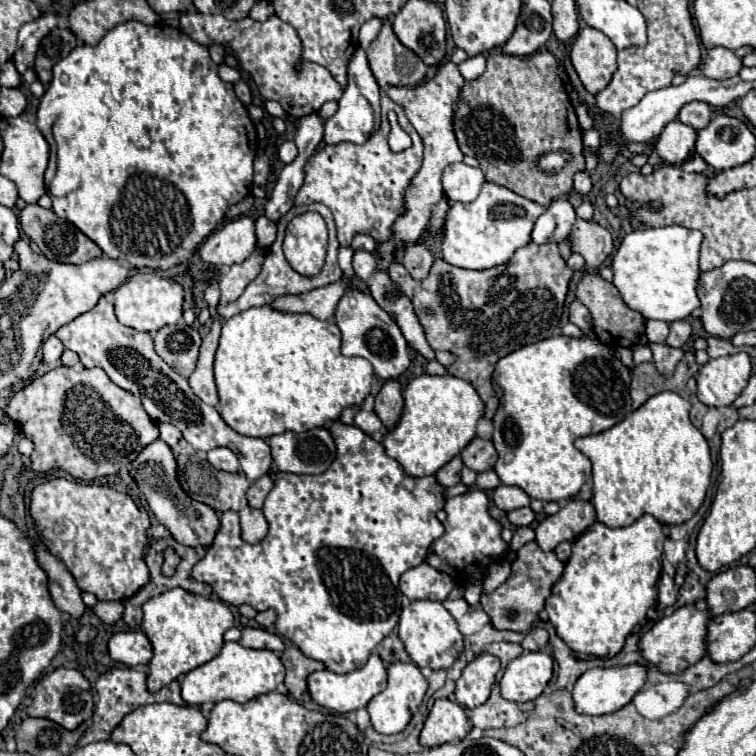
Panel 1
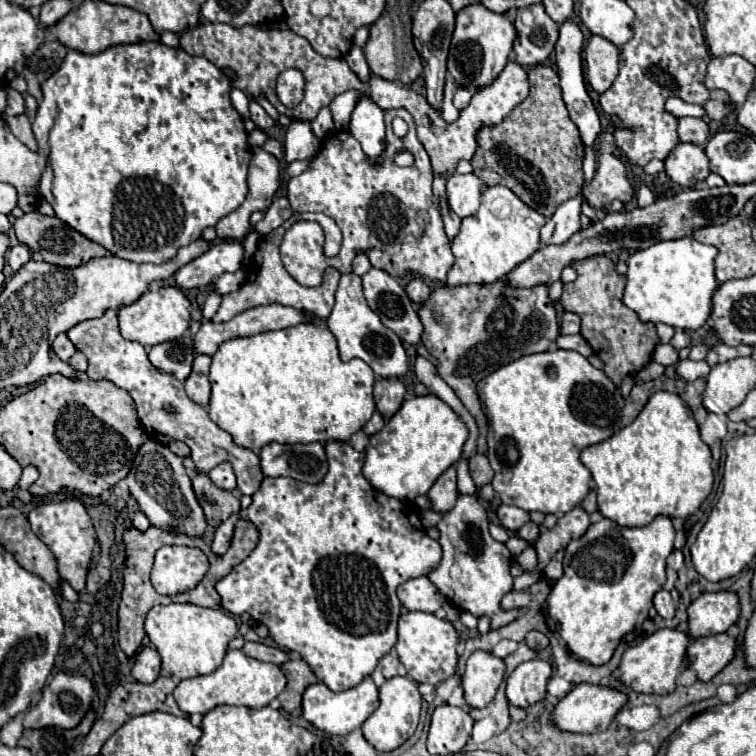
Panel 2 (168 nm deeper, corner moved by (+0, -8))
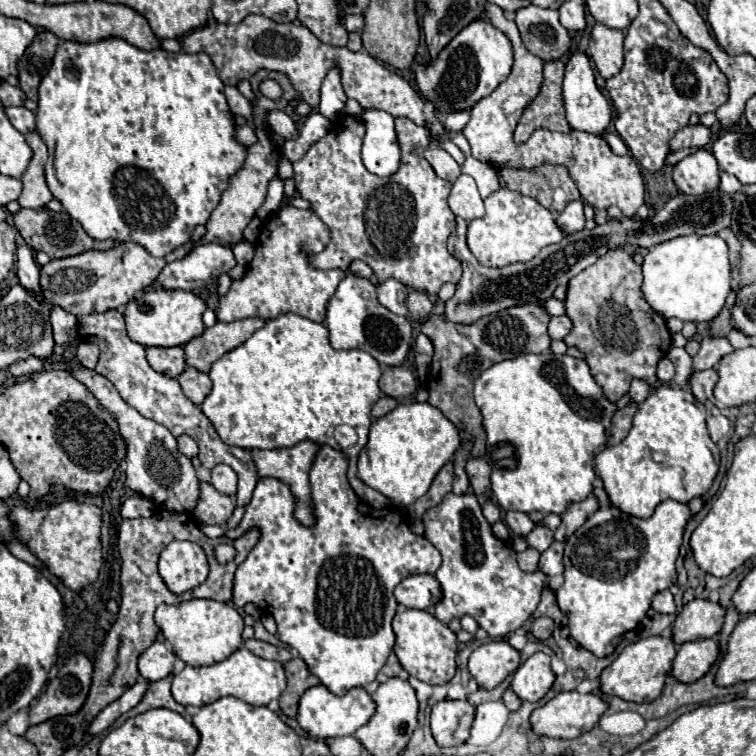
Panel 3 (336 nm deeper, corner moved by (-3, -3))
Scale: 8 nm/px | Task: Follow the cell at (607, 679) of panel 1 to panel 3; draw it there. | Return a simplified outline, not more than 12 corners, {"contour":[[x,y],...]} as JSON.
{"contour":[[558,693],[534,709],[536,735],[574,739],[608,705],[594,693]]}

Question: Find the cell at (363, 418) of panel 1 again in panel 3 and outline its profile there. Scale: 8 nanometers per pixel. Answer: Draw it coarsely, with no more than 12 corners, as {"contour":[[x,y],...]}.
{"contour":[[382,395],[372,407],[372,417],[386,415],[398,401],[394,397]]}

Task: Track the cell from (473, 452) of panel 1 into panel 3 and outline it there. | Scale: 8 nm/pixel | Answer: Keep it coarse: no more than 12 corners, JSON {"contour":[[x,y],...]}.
{"contour":[[470,459],[466,473],[476,495],[490,487],[490,465]]}

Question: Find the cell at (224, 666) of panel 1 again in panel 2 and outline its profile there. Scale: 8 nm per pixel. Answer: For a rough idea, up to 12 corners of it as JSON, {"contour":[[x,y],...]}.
{"contour":[[227,650],[223,664],[181,680],[185,714],[263,708],[285,688],[277,664]]}

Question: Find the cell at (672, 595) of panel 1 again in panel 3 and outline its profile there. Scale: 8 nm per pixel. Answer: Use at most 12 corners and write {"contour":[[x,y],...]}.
{"contour":[[658,591],[652,609],[658,613],[676,613],[670,591]]}

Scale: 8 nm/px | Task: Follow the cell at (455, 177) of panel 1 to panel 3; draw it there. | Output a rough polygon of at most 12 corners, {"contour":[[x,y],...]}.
{"contour":[[460,175],[448,205],[464,221],[484,217],[484,203],[470,175]]}

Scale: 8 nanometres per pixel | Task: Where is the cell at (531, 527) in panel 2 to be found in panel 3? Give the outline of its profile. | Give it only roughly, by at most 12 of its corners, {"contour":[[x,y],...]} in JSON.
{"contour":[[546,525],[526,535],[530,547],[542,551],[552,545],[554,533]]}

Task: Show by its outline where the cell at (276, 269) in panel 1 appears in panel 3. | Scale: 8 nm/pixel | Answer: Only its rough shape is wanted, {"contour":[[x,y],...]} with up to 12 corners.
{"contour":[[312,211],[264,223],[218,321],[296,313],[316,323],[344,271],[320,271],[306,243],[328,243]]}

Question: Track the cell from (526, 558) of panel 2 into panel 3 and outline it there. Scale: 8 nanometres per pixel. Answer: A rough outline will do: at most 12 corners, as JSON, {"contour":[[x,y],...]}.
{"contour":[[534,547],[518,553],[524,571],[536,571],[540,553]]}

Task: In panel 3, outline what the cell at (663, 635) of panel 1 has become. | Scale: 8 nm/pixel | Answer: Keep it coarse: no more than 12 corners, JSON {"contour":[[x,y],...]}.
{"contour":[[666,637],[630,643],[600,673],[600,691],[648,703],[676,657]]}

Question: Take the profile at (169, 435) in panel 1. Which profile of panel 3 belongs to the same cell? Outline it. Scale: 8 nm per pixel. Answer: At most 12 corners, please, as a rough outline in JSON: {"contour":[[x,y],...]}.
{"contour":[[188,435],[178,437],[178,449],[186,457],[198,455],[198,445]]}

